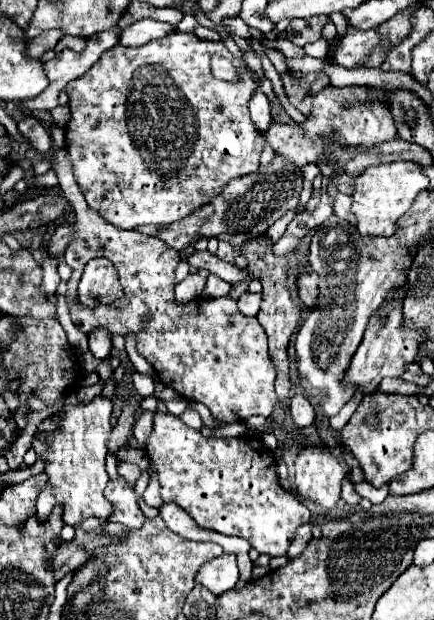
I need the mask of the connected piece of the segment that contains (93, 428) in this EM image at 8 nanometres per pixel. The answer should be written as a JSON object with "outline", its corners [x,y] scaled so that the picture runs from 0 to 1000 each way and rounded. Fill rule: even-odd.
{"outline":[[[217,640],[207,650],[152,653],[147,663],[129,673],[129,692],[120,698],[83,698],[74,708],[74,724],[83,727],[83,740],[106,747],[101,763],[111,766],[111,782],[101,795],[88,798],[88,831],[106,837],[129,811],[147,821],[147,844],[166,850],[184,850],[184,844],[203,834],[230,834],[235,844],[249,840],[249,827],[258,818],[240,802],[240,789],[249,779],[244,763],[244,731],[249,731],[249,698],[258,650],[249,640]]]}

